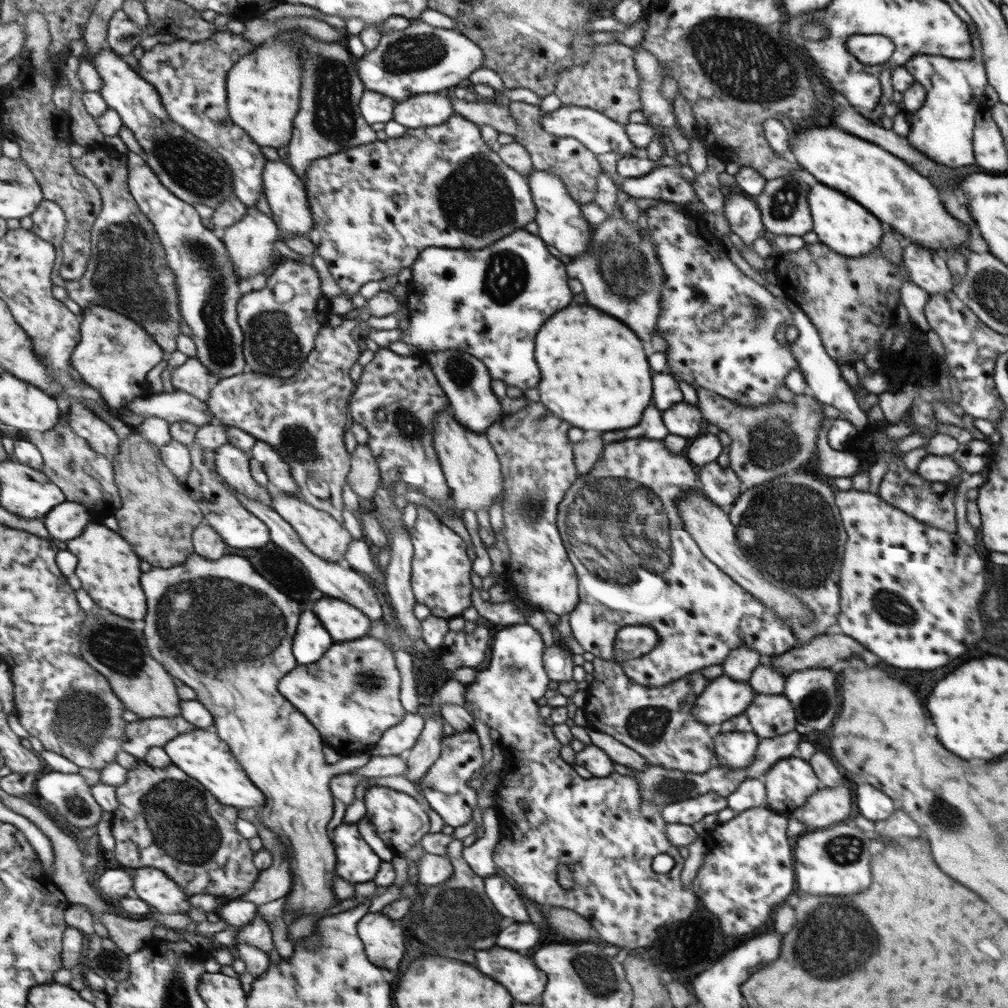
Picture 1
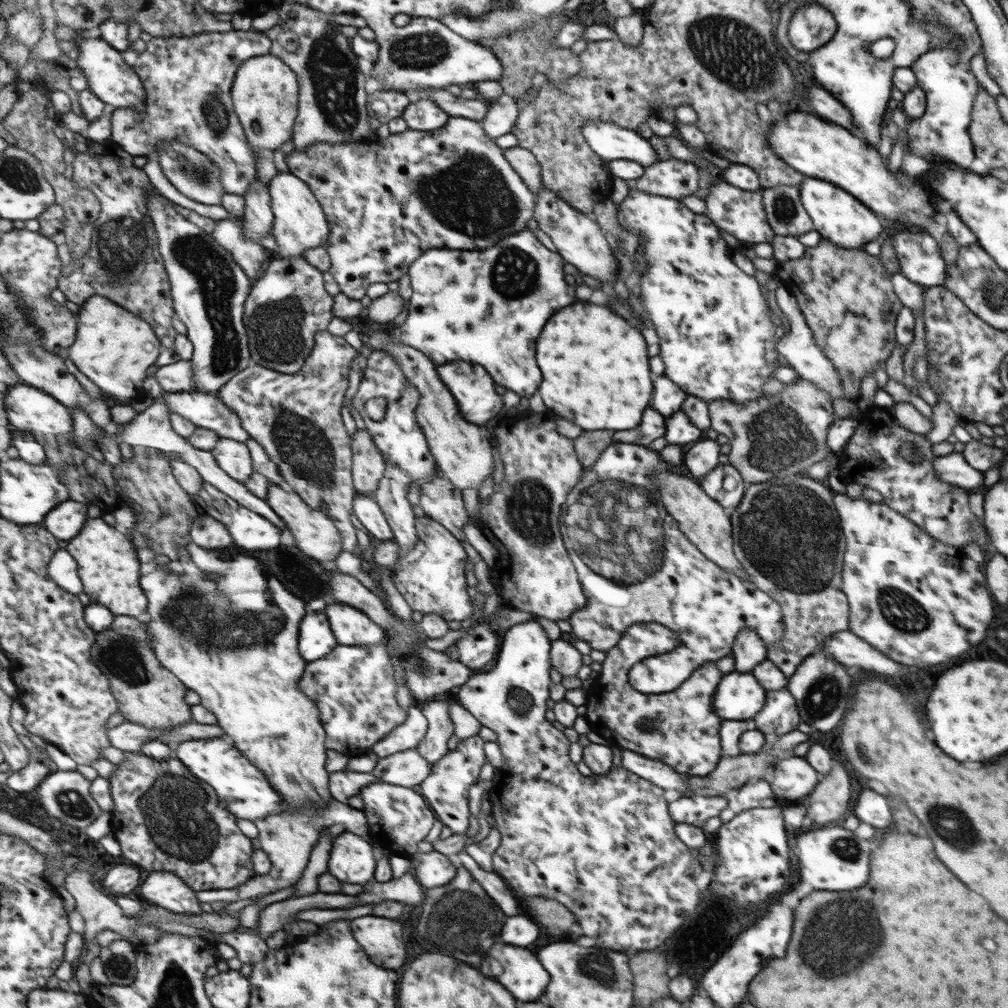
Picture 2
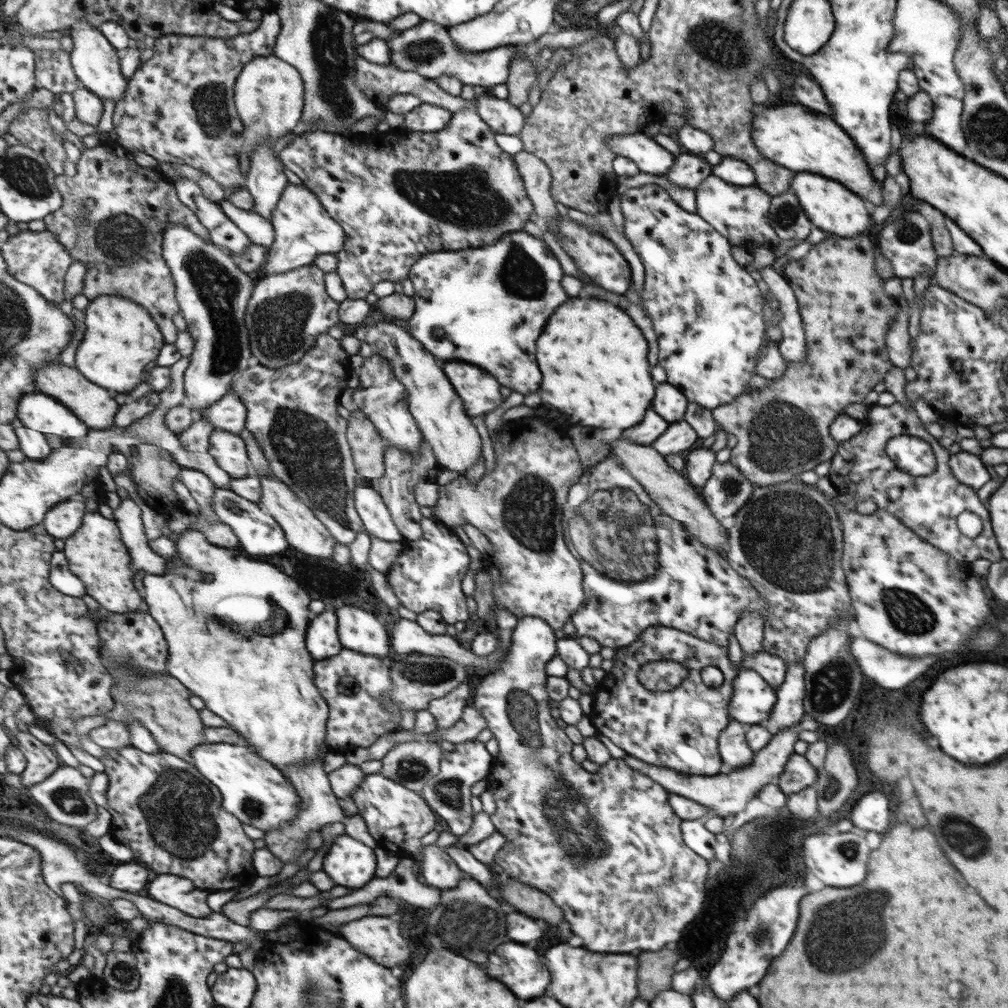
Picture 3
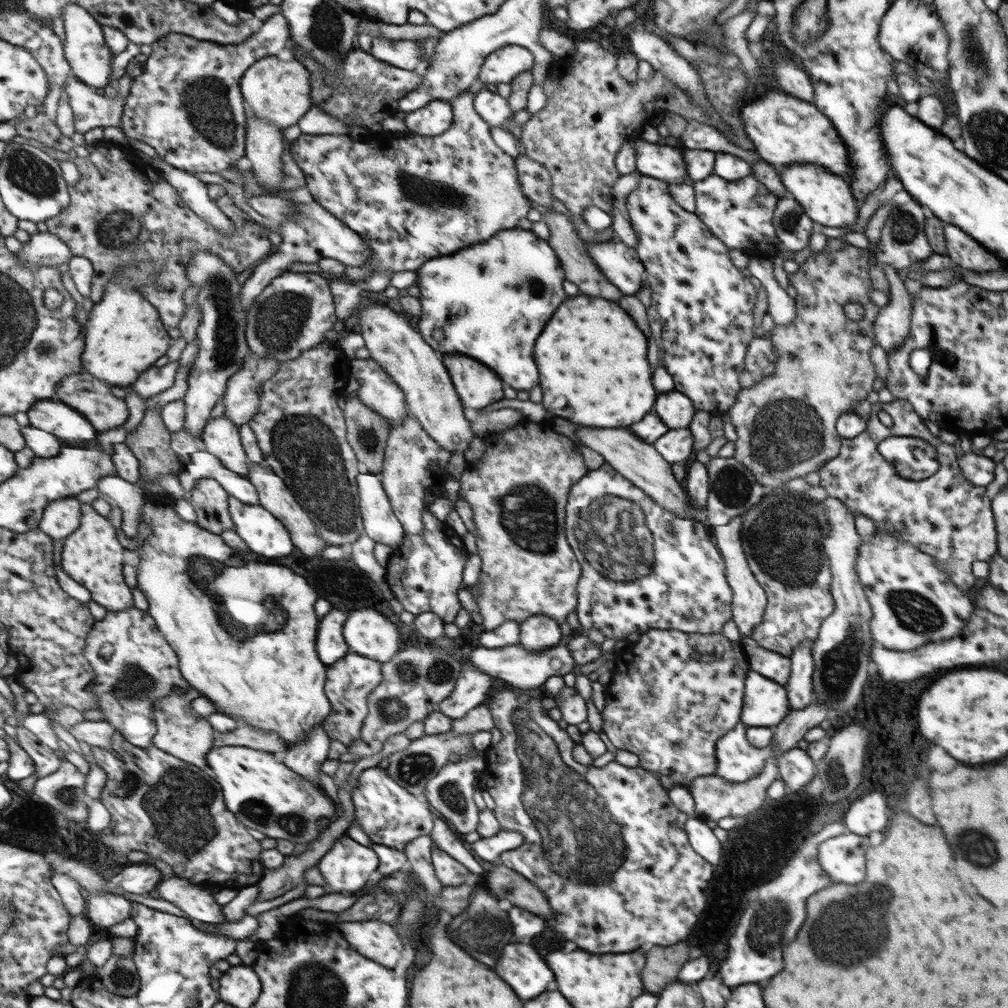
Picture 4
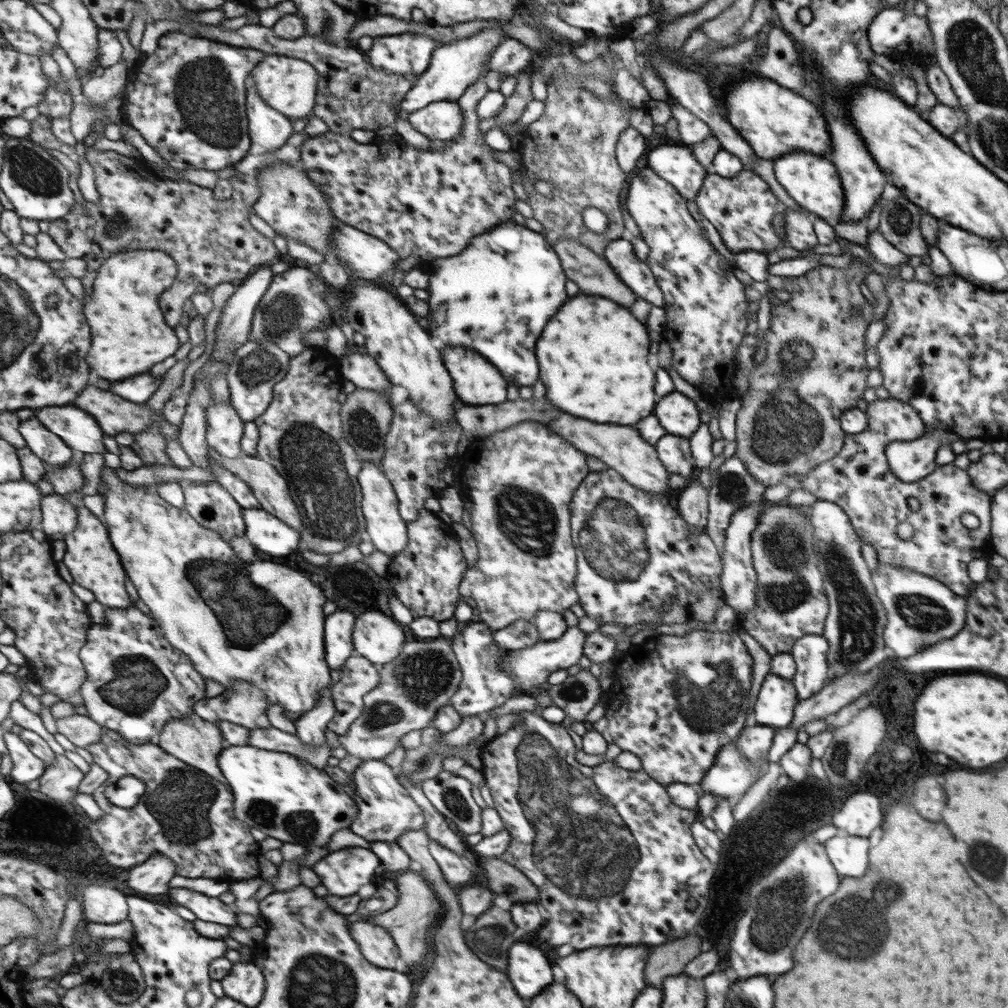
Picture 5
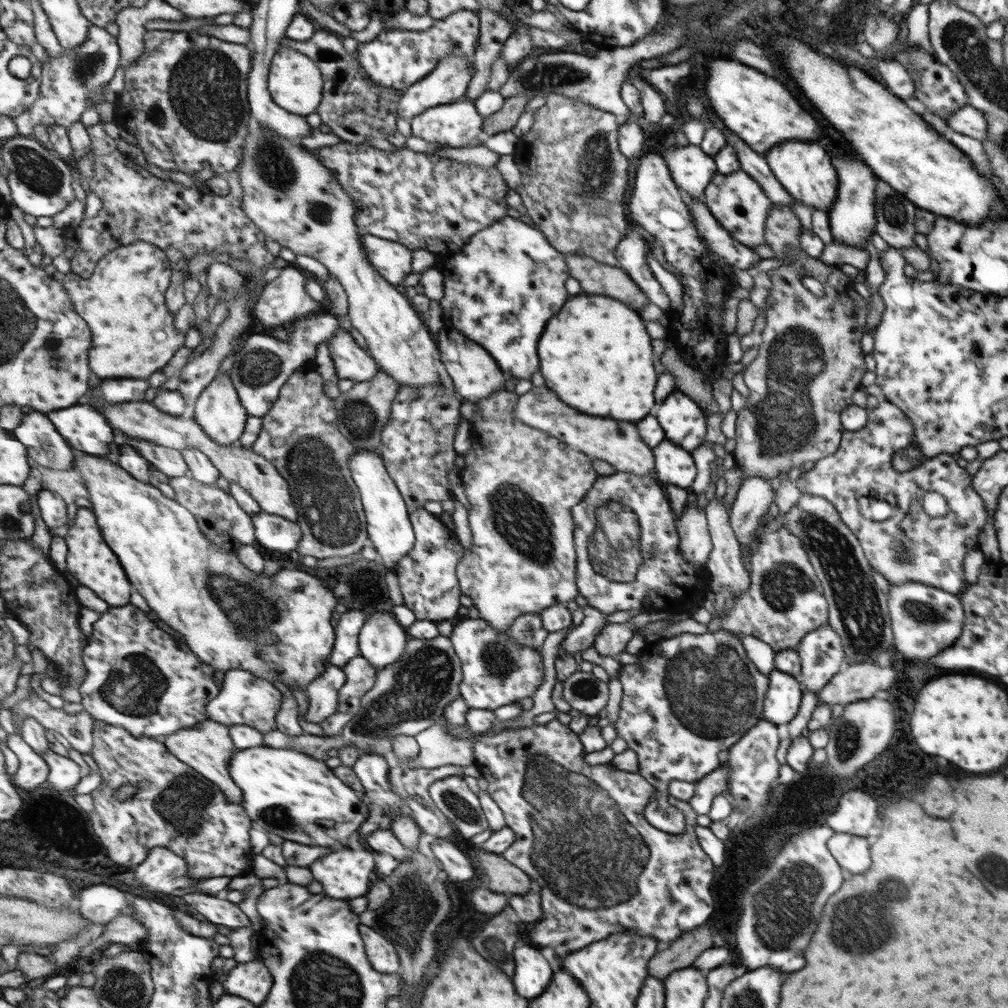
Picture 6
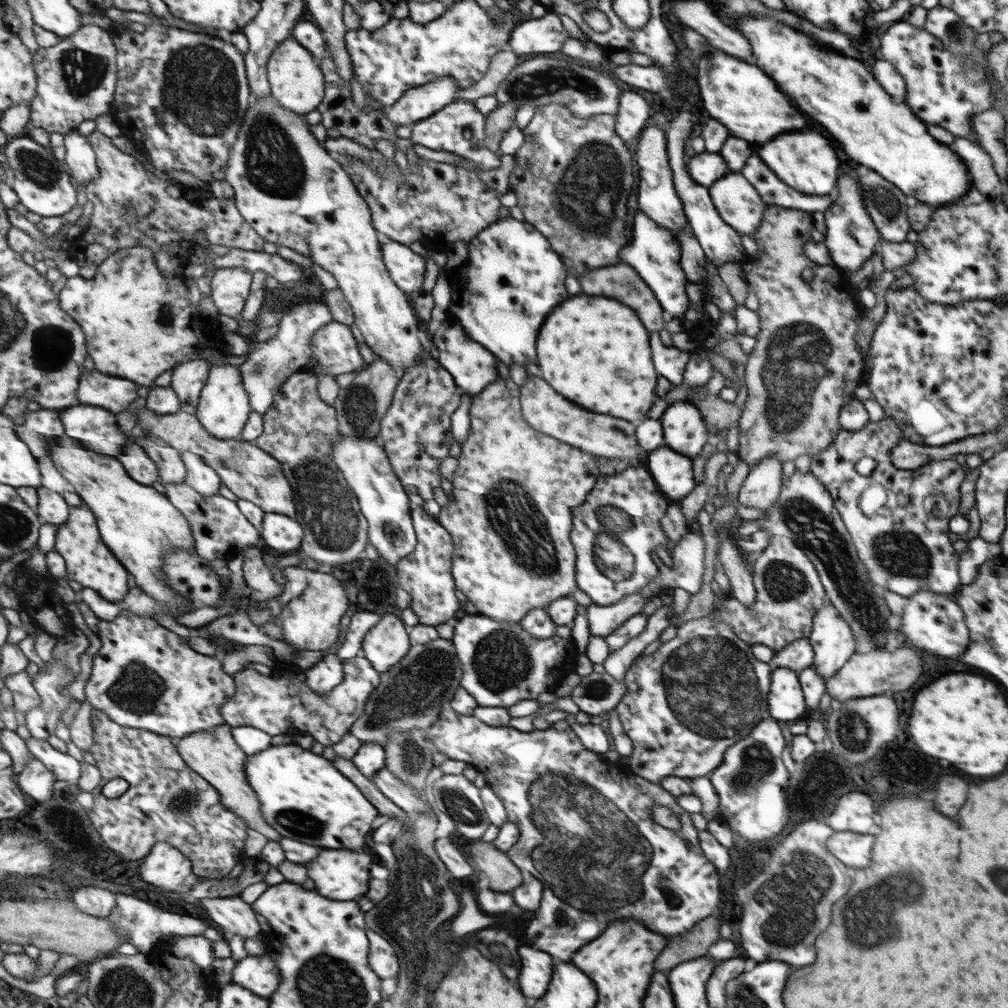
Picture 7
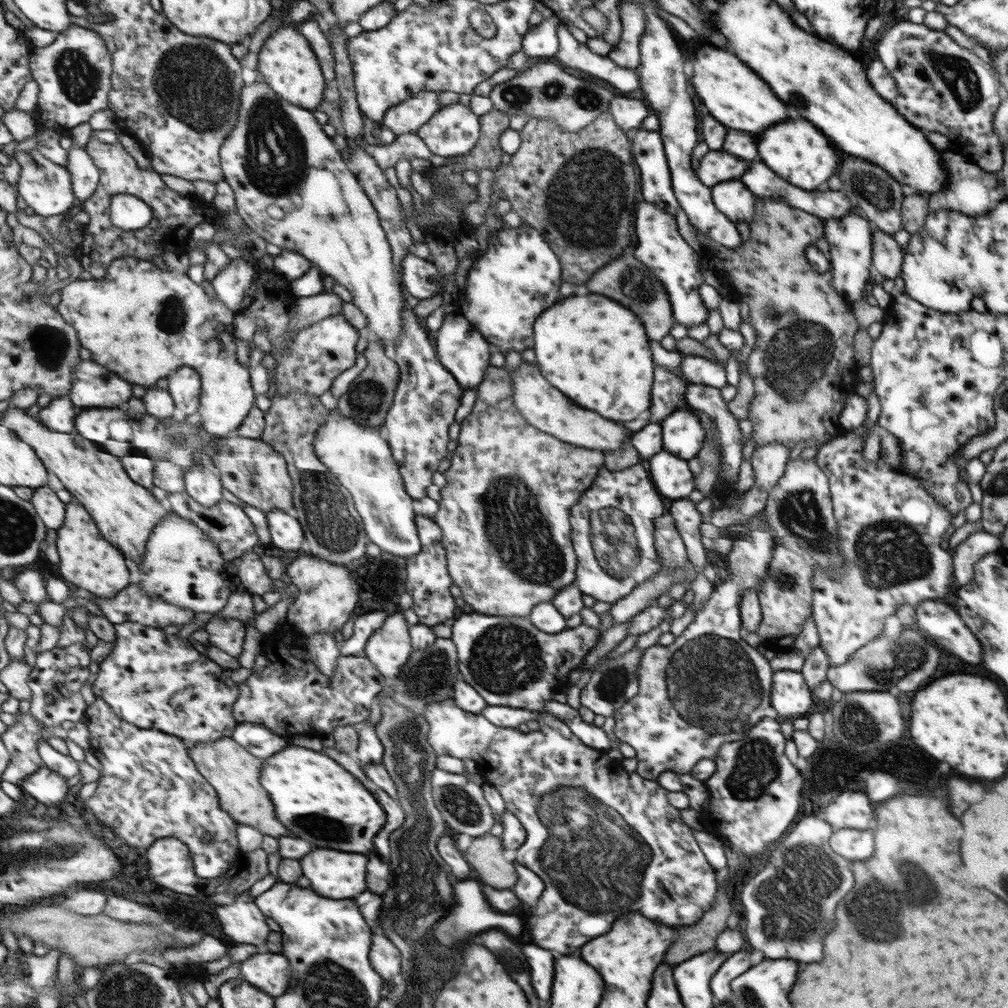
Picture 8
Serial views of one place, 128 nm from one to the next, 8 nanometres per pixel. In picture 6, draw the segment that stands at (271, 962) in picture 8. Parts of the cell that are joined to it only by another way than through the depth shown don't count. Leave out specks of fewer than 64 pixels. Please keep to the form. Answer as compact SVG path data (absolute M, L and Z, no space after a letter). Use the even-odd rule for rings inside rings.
M263 962L239 963L224 982L225 992L242 996L259 1007L268 999L275 978Z

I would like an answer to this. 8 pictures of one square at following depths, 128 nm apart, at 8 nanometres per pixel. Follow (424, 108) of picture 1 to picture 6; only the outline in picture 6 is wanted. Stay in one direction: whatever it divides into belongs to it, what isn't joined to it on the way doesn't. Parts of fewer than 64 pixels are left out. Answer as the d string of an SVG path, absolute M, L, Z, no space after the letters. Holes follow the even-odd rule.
M463 97L451 104L435 105L423 111L421 115L414 116L410 119L410 134L422 138L425 142L449 148L473 147L478 144L478 138L483 137L482 119L474 101Z

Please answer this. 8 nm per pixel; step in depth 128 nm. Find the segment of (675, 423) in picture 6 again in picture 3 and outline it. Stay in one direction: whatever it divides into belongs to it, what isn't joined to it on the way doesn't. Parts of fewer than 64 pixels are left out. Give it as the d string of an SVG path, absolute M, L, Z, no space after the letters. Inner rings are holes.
M659 384L659 388L655 388L655 408L651 410L665 422L674 423L683 419L687 404L689 402L680 389L671 384Z

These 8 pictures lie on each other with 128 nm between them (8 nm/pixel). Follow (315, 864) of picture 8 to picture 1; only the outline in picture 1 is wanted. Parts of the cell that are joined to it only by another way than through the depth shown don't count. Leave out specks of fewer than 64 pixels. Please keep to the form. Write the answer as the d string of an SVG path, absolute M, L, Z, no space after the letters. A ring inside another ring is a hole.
M356 823L337 826L333 833L335 849L339 852L339 876L345 880L363 883L371 880L377 872L381 860L371 852L371 848L361 840Z

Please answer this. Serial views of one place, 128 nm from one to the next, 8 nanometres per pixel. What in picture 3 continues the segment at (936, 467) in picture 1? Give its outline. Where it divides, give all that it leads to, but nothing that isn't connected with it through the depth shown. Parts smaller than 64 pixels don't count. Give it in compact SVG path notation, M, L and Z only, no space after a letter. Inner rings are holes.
M958 452L949 457L950 472L953 476L969 488L977 490L991 478L989 470L981 464L977 455Z

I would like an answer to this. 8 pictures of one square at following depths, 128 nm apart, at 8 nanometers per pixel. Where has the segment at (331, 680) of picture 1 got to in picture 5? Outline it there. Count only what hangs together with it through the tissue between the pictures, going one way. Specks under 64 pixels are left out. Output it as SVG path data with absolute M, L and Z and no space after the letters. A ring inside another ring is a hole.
M358 654L345 663L341 672L341 680L332 688L337 712L328 724L328 728L340 739L350 731L365 708L361 696L375 688L380 679L378 666Z

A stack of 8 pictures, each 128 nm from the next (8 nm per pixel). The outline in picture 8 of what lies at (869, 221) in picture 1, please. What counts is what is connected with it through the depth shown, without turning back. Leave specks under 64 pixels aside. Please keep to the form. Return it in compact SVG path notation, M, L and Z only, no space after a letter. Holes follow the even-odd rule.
M785 120L771 128L771 132L763 132L759 136L759 158L779 178L806 191L820 190L819 186L827 182L837 166L837 156L829 140L805 120Z

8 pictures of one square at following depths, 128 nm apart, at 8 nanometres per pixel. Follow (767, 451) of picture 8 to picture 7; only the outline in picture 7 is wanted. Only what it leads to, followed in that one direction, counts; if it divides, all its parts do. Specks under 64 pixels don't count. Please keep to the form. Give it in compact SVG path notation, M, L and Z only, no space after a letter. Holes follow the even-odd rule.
M767 455L761 463L750 468L738 490L737 505L767 510L776 500L782 484L781 465L779 459Z

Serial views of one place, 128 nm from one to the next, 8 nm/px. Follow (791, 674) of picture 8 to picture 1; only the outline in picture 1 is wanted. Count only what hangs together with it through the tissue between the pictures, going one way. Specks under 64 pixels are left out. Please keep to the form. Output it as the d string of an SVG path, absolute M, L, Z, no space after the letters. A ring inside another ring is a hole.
M721 674L707 683L694 703L693 714L707 726L718 725L743 713L753 702L755 694L748 682Z

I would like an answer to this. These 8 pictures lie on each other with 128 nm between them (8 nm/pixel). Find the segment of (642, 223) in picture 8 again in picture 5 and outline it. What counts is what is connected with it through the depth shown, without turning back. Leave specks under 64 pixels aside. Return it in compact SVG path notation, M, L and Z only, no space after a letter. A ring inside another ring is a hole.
M627 238L612 240L607 244L602 258L619 274L618 277L622 283L637 297L650 302L653 306L663 306L662 292L659 290L650 268L644 261L635 257Z

